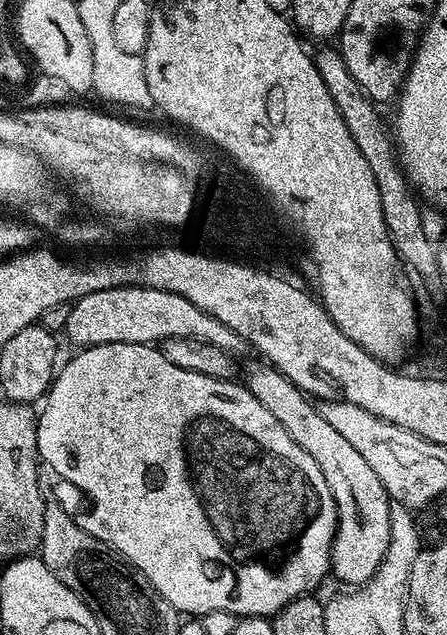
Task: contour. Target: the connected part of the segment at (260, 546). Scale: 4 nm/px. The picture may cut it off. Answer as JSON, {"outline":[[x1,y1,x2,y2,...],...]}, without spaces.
{"outline":[[98,344,95,347,84,347,82,350,76,351,77,354,68,362,67,365,58,369,57,375,52,379,49,385,49,391,46,393,45,399,42,401,43,412,38,413,37,419,37,446,39,454,44,465,47,464,60,476,63,480,68,480,75,488,87,492,87,496,91,499,91,509,84,516,78,517,78,522,82,528,89,530,89,534,93,534,93,538,97,538,101,542,105,542,110,548,115,548,120,554,129,561,137,570,141,570,141,574,145,574,145,578,149,578,149,582,153,582,153,586,157,590,157,594,161,594,161,598,165,598,165,602,169,602,180,614,186,614,191,618,202,618,205,614,209,614,213,610,225,610,232,612,237,617,245,616,265,616,268,618,275,617,279,611,289,602,296,600,298,596,306,596,315,587,322,582,331,572,331,547,335,541,335,527,339,525,339,515,337,514,337,506,333,502,333,494,329,490,329,482,325,482,325,474,321,474,321,466,317,466,317,462,313,462,313,458,305,450,301,448,290,437,286,429,279,424,277,418,273,416,254,397,247,386,242,383,234,384,234,379,219,379,217,377,209,377,205,374,197,374,193,370,185,370,181,366,177,366,173,362,163,357,162,351,158,347,148,346,145,344]]}

